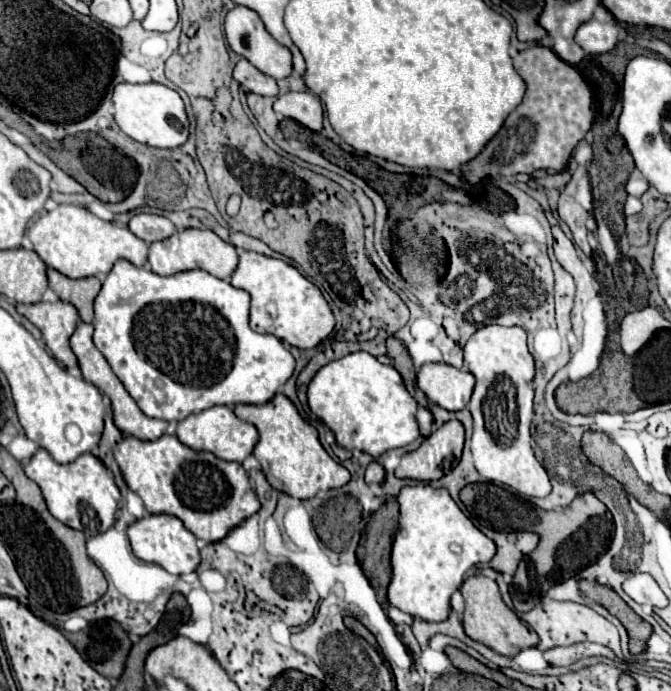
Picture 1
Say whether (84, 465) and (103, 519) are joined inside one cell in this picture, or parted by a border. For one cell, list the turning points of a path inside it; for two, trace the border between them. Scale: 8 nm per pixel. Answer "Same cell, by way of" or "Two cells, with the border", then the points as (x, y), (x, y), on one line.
Same cell, by way of (96, 492)

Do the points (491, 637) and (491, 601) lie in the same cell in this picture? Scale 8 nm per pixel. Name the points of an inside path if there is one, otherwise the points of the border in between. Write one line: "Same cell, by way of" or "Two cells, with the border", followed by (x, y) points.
Same cell, by way of (488, 619)

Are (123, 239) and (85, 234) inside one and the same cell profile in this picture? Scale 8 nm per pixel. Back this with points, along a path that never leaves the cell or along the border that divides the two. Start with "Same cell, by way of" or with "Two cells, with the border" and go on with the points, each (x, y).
Same cell, by way of (107, 246)

